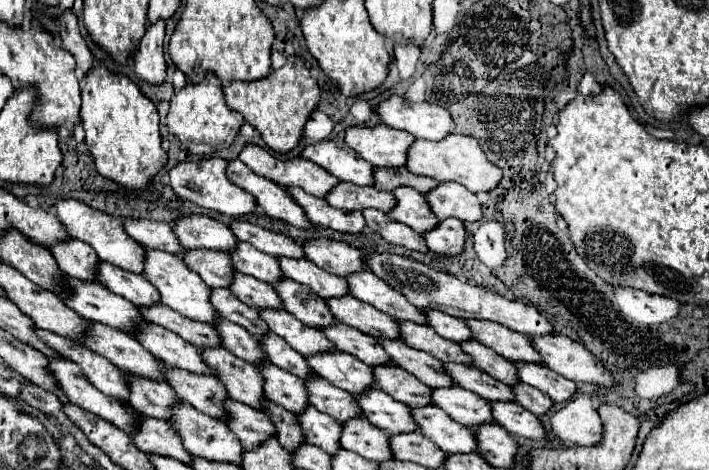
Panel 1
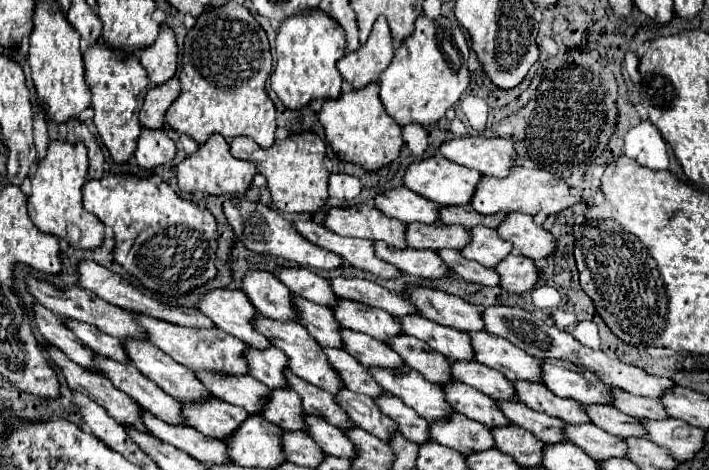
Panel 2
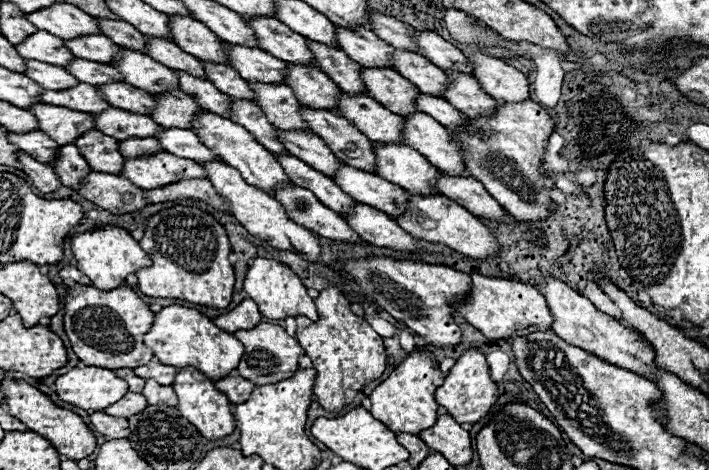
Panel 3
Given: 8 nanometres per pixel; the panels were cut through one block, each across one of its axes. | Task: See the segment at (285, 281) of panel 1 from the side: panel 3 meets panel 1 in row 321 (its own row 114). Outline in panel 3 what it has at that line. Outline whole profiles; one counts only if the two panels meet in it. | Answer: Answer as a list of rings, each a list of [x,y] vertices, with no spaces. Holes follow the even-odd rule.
[[[302,106],[302,120],[306,120],[310,130],[320,136],[342,162],[374,172],[376,156],[372,142],[348,120],[332,114],[330,110],[314,110],[308,106]]]

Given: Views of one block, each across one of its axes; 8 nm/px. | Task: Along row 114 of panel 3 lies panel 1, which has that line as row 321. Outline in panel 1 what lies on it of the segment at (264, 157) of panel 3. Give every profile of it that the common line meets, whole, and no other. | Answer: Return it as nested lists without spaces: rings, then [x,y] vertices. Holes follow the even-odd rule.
[[[146,248],[144,276],[146,276],[148,282],[152,282],[158,288],[158,292],[162,296],[162,304],[170,306],[172,310],[180,312],[182,316],[186,316],[190,320],[206,322],[206,324],[216,324],[220,320],[218,312],[210,304],[210,292],[212,292],[212,288],[204,280],[200,280],[200,276],[194,270],[190,270],[180,256],[174,256],[174,254],[170,256],[168,252]]]

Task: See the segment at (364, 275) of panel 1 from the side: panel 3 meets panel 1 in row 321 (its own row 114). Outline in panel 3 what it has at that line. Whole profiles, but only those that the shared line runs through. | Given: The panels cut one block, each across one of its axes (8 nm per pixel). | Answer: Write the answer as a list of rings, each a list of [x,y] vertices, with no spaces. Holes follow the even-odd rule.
[[[412,112],[404,118],[402,140],[406,146],[422,152],[438,170],[452,176],[462,176],[464,160],[460,156],[460,146],[452,140],[446,128],[424,112]]]

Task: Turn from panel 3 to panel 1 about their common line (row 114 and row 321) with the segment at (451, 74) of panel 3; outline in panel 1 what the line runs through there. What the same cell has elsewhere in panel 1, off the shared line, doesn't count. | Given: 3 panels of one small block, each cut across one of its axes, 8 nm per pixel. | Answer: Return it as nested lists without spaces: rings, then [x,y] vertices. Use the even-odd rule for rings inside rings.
[[[466,320],[474,338],[502,354],[504,358],[512,362],[532,362],[532,364],[542,364],[542,358],[532,346],[530,336],[522,336],[518,332],[510,332],[510,328],[502,328],[500,324],[494,322],[484,322],[484,320]]]

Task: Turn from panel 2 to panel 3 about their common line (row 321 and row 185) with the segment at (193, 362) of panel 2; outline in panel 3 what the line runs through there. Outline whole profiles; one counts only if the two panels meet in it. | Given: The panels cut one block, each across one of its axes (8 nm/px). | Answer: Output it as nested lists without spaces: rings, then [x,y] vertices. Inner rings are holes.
[[[158,152],[142,158],[126,158],[122,176],[140,188],[158,188],[184,178],[206,178],[204,170],[192,160],[182,160],[170,152]]]

